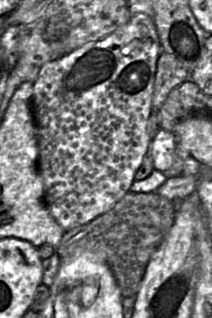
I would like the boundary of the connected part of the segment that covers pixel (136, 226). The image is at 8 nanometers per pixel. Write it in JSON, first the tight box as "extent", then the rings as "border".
{"extent":[56,192,177,298],"border":[[[128,192],[108,211],[92,221],[64,231],[56,253],[61,258],[75,258],[82,252],[93,252],[111,269],[123,298],[136,296],[152,255],[173,225],[177,202],[156,192]]]}

